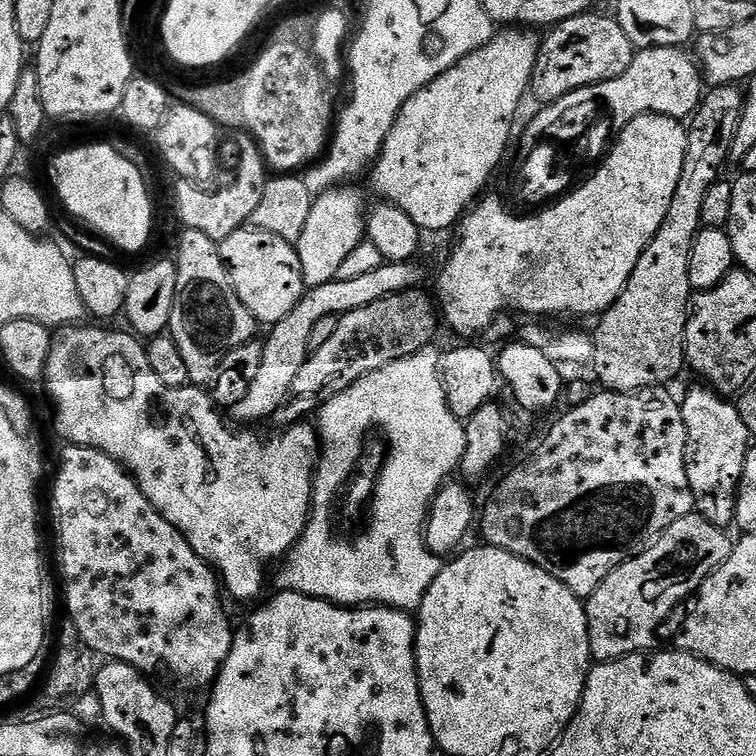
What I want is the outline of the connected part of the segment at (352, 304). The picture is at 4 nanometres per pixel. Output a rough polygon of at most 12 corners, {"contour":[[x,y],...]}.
{"contour":[[386,262],[307,289],[269,329],[261,369],[230,409],[252,426],[291,399],[321,318],[423,285]]}

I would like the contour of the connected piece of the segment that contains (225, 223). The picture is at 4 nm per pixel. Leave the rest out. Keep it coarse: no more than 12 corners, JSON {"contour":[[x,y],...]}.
{"contour":[[255,141],[218,192],[176,182],[183,227],[219,244],[249,223],[268,181]]}

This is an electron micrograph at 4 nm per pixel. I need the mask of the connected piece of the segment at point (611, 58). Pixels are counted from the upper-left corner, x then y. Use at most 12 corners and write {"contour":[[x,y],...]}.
{"contour":[[615,15],[566,18],[539,41],[541,105],[626,74]]}

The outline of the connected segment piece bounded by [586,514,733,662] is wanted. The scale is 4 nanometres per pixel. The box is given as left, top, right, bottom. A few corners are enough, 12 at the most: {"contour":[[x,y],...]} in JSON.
{"contour":[[699,514],[586,600],[593,661],[647,653],[680,588],[730,558]]}

